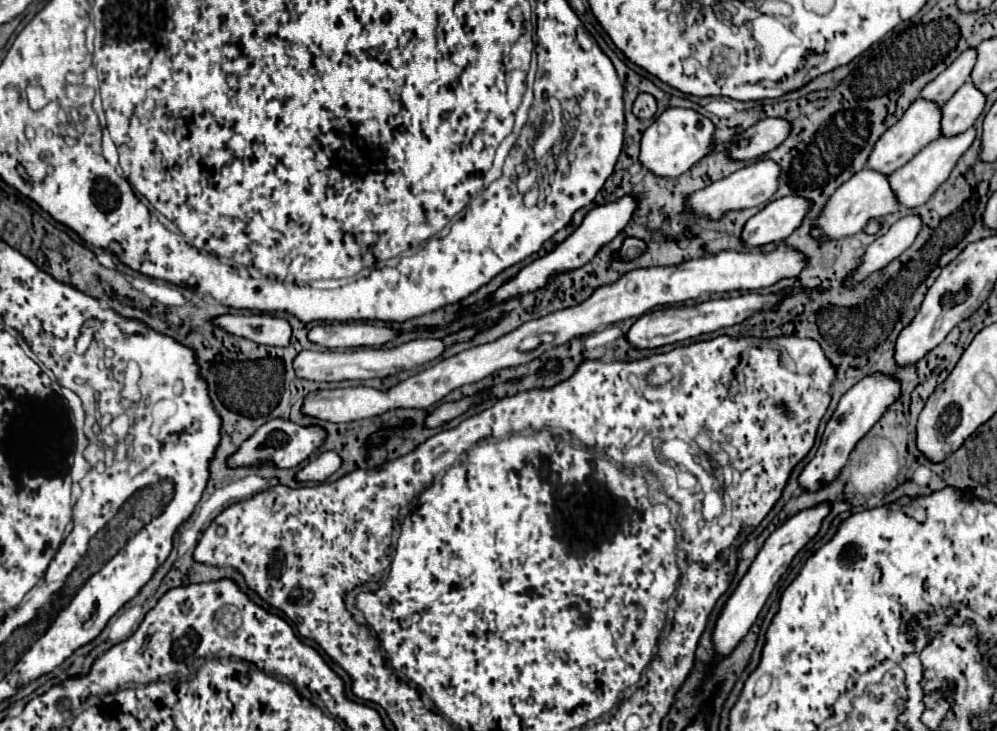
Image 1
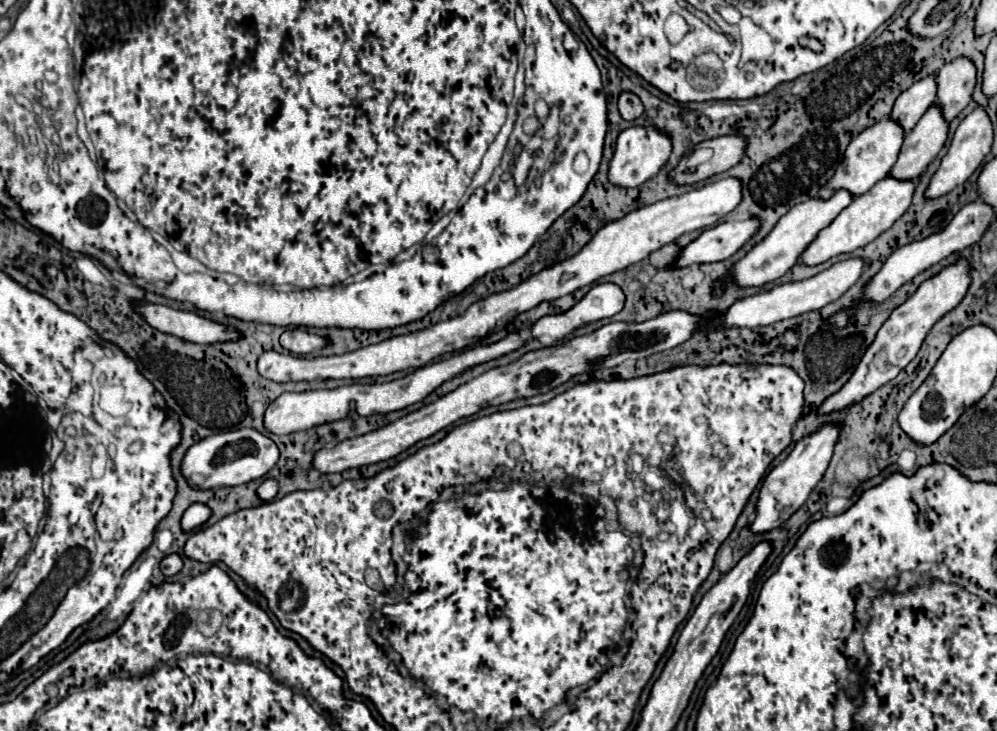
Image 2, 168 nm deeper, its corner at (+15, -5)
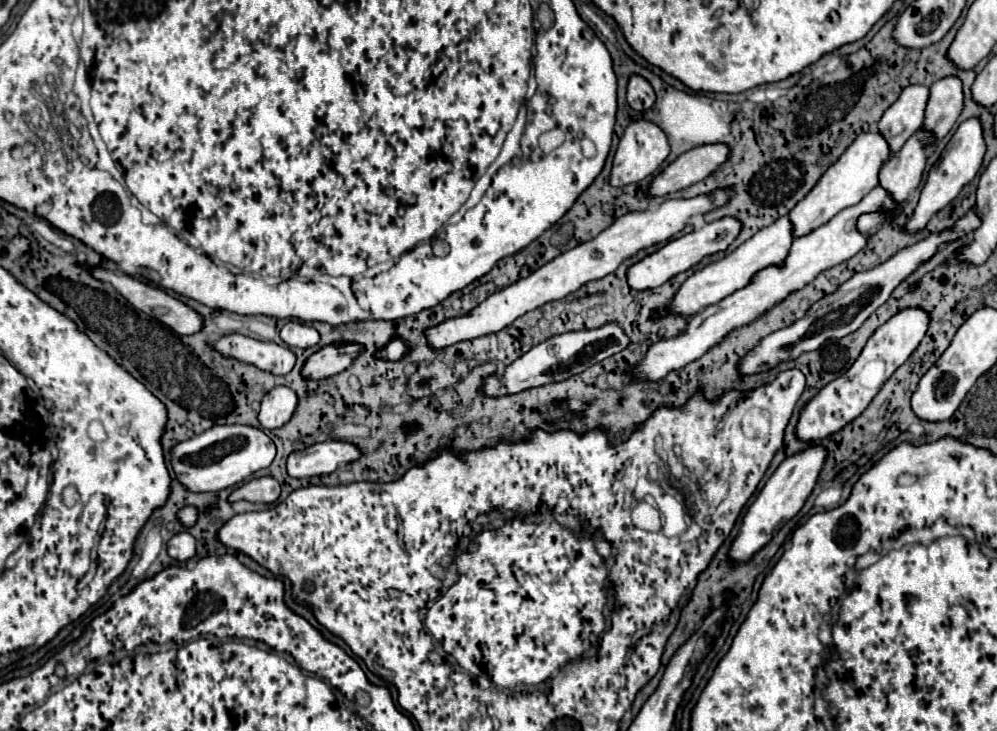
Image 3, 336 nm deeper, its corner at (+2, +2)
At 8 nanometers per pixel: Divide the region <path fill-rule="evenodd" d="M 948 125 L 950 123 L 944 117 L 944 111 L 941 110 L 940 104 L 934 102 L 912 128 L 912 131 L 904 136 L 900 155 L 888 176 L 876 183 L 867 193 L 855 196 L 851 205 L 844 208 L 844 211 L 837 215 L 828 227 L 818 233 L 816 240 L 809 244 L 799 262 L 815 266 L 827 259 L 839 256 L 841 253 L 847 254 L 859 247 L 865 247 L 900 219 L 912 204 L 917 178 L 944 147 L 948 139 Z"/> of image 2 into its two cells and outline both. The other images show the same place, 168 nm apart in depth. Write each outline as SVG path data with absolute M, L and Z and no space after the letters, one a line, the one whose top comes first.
M934 102L928 111L922 115L922 118L912 131L904 136L904 144L902 144L900 155L896 160L894 167L889 171L889 175L898 179L917 180L920 174L928 167L931 161L935 159L944 147L948 139L948 119L944 117L944 111L941 110L940 104Z
M888 174L867 193L855 196L851 205L844 208L844 211L837 215L828 227L818 233L816 240L809 244L799 262L815 266L827 261L827 259L839 256L841 253L847 254L859 247L865 247L868 243L874 241L876 237L888 230L896 220L906 213L908 207L912 204L916 184L917 180L898 179Z

